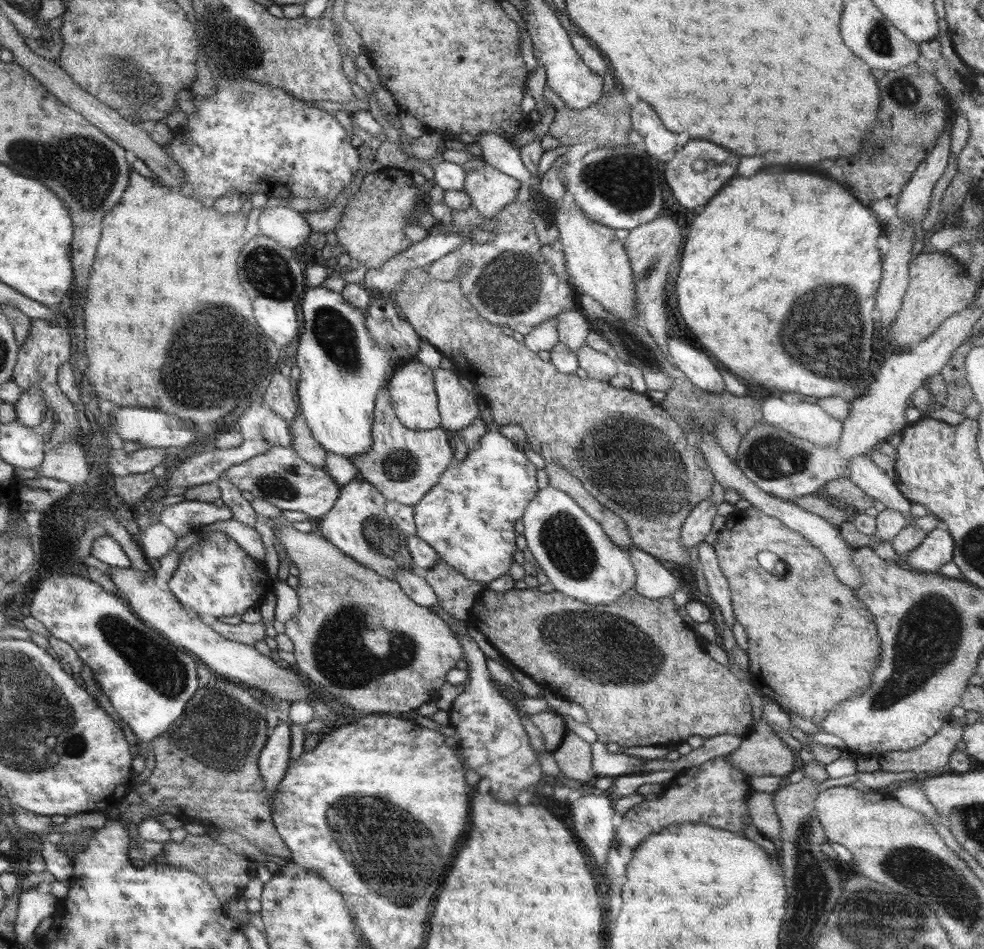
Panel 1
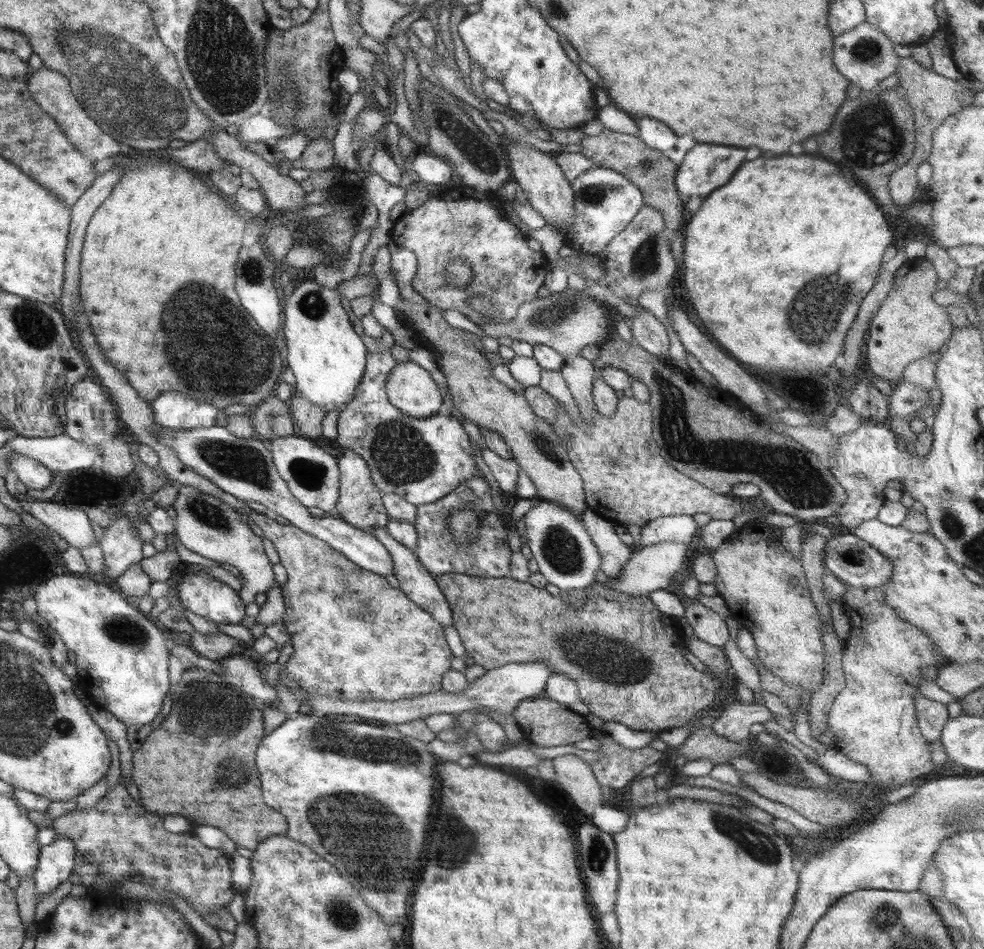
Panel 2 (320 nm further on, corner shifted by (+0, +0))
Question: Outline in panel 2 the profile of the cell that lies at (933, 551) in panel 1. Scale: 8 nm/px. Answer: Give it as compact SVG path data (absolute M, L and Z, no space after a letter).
M851 532L836 535L834 538L827 540L826 546L822 551L822 560L824 567L830 574L834 575L847 587L853 588L870 589L883 587L888 583L888 580L892 580L892 572L895 571L892 560L886 558L865 540L858 538Z

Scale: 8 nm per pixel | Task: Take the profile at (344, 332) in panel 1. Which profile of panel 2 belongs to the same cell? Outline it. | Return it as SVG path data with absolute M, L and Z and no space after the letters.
M306 280L288 292L284 301L284 334L288 352L288 369L294 373L294 391L325 411L342 411L354 399L368 352L362 337L353 329L339 293Z

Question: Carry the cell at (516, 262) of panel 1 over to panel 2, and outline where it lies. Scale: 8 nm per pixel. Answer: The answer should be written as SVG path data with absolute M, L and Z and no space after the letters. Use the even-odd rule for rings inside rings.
M495 192L465 194L463 198L456 198L454 194L442 194L442 196L435 194L430 200L427 200L426 204L406 212L402 219L394 223L391 241L416 254L417 271L412 281L416 292L419 292L435 307L443 310L458 310L475 324L484 323L485 319L481 312L476 312L467 305L467 298L488 297L497 304L496 319L508 322L514 320L521 304L538 297L538 289L544 285L544 276L552 268L542 251L532 250L528 247L529 235L520 232L516 226L510 223L503 206L504 201ZM453 258L463 258L472 264L472 268L474 268L473 288L457 287L445 279L443 275L445 274L445 264Z

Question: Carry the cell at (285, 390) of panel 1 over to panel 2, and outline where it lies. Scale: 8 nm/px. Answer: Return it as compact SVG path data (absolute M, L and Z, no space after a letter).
M273 395L257 407L251 419L254 430L265 439L266 443L297 433L287 401L282 401Z

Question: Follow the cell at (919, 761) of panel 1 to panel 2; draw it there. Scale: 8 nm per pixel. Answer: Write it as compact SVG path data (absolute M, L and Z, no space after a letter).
M922 695L916 696L914 707L920 734L924 735L928 742L938 740L949 719L947 706L934 700L928 700Z

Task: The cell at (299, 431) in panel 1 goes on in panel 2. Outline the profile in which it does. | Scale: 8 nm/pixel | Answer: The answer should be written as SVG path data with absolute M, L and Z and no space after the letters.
M293 391L287 402L298 434L312 440L323 434L322 423L327 413L325 408L314 404L296 391Z

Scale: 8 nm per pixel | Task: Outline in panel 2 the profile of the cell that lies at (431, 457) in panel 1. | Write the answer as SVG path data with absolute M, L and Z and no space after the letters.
M390 349L368 353L366 368L354 399L339 412L335 439L344 449L352 449L366 460L374 484L383 493L394 492L416 506L430 504L444 498L473 476L481 475L481 472L476 466L474 448L468 434L456 418L442 412L426 418L416 418L405 415L390 404L385 384L394 366L397 364L390 354Z

